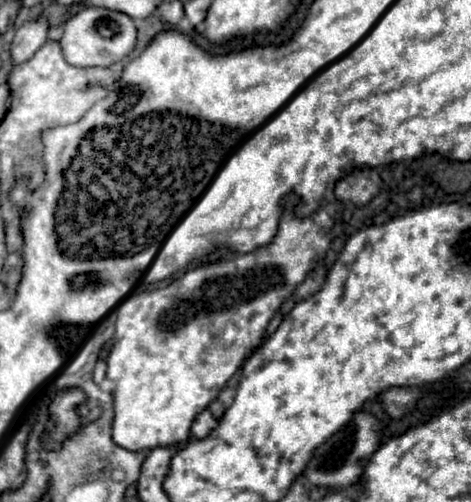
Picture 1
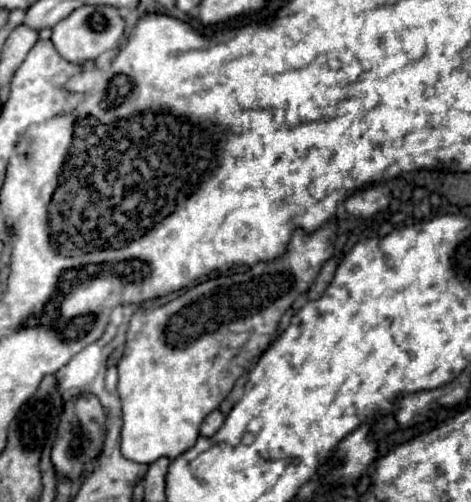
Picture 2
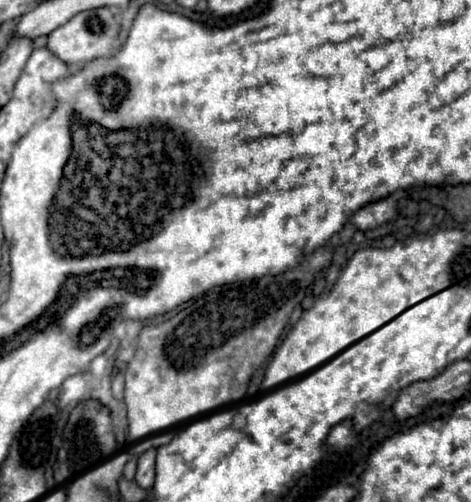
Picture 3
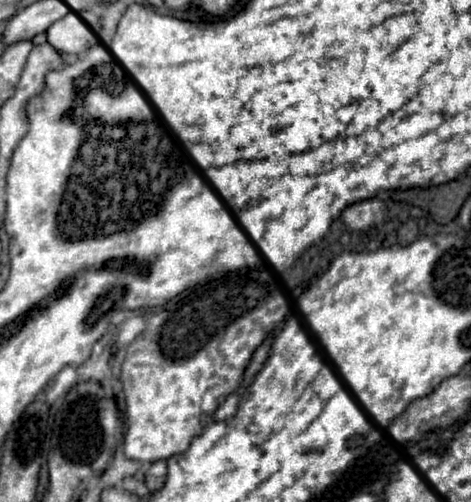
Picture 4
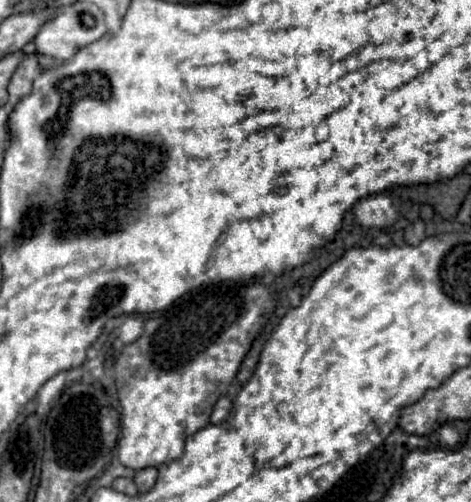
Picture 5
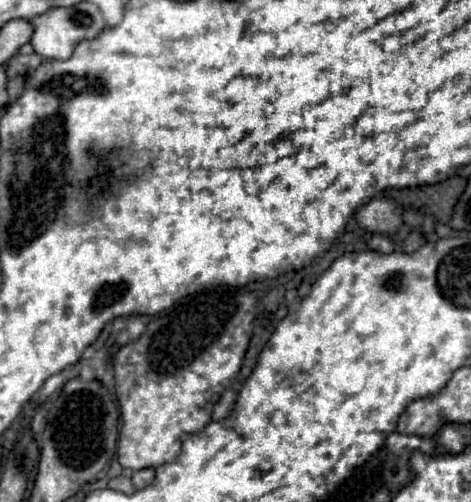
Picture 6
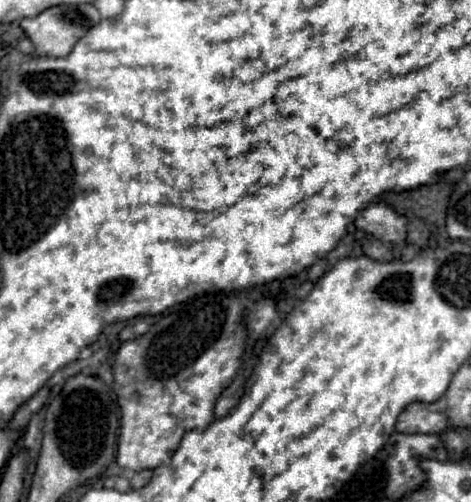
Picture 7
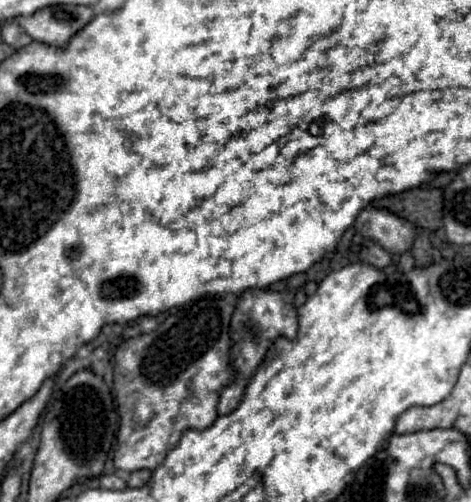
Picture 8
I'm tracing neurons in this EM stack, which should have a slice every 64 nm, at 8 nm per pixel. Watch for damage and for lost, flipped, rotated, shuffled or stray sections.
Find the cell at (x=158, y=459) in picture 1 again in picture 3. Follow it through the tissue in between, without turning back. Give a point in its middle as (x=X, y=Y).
(x=145, y=478)

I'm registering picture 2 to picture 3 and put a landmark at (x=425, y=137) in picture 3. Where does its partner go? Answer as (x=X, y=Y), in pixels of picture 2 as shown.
(x=421, y=129)

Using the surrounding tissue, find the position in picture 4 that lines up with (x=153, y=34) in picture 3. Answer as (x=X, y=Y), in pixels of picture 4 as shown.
(x=142, y=40)

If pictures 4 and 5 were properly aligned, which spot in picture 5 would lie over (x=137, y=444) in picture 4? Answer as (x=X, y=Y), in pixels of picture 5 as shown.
(x=131, y=449)

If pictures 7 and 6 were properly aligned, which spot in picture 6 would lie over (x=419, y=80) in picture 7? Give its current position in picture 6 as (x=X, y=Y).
(x=419, y=80)

